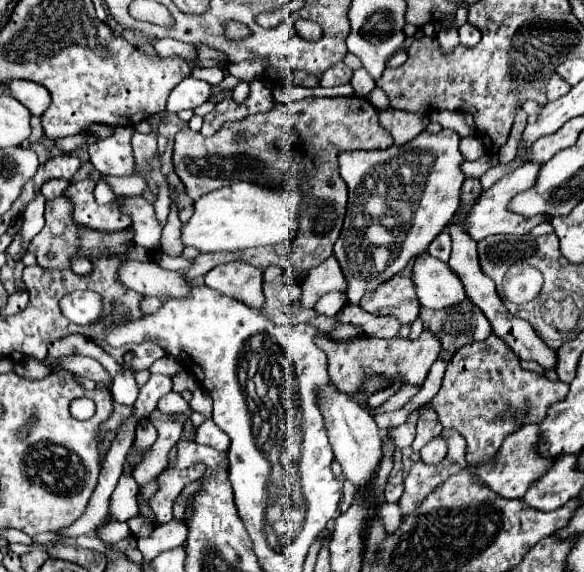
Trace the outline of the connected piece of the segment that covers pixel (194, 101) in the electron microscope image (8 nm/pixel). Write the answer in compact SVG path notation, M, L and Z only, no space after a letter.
M186 77L180 81L178 87L174 87L174 91L168 97L168 105L166 111L170 113L180 113L184 109L194 109L202 103L206 103L208 97L208 85L206 81L194 79L194 77Z

